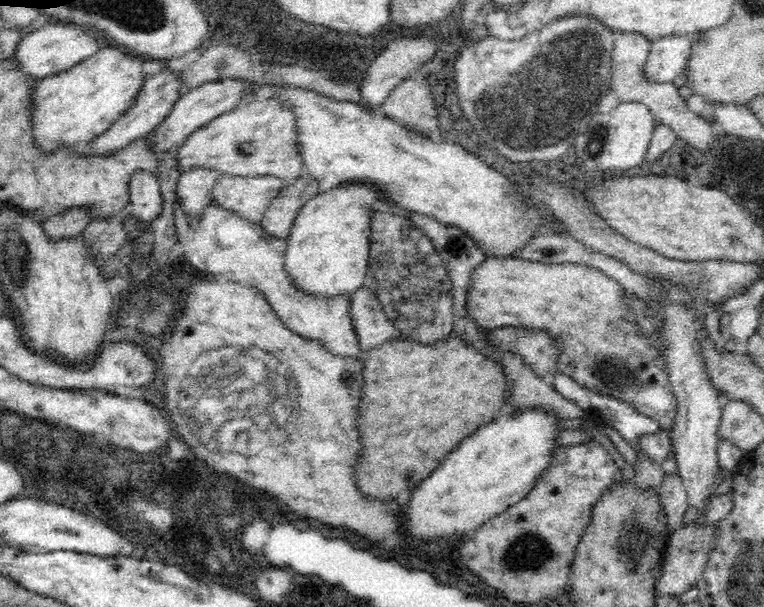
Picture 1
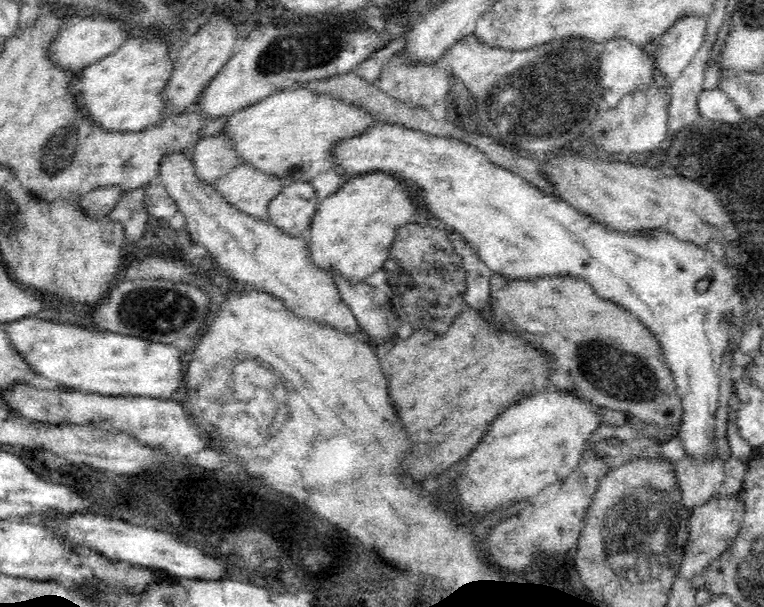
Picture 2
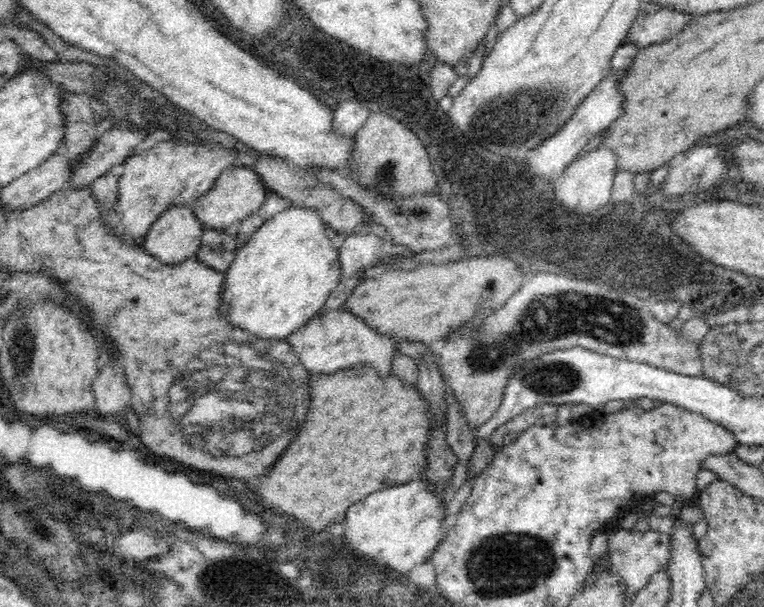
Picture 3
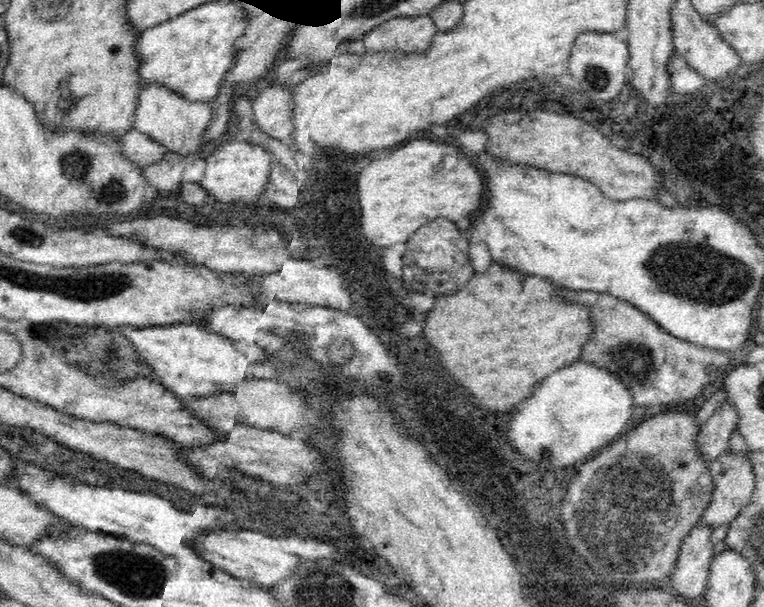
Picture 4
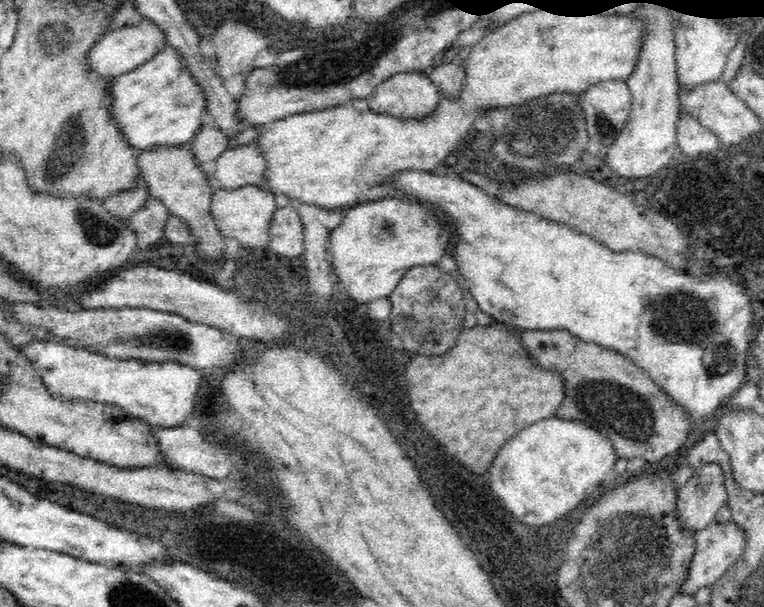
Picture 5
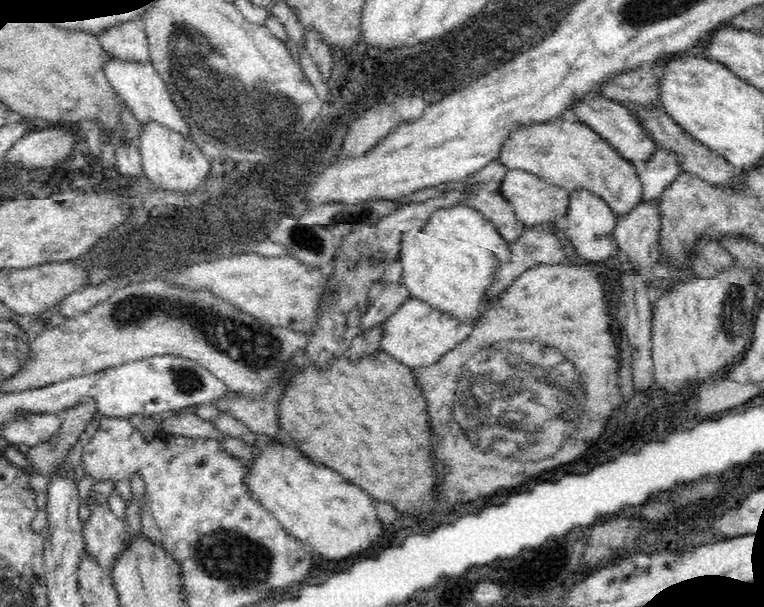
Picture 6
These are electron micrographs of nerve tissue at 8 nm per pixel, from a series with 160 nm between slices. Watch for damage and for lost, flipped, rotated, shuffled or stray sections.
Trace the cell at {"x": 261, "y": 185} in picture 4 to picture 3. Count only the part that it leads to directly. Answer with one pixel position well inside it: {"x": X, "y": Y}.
{"x": 237, "y": 192}

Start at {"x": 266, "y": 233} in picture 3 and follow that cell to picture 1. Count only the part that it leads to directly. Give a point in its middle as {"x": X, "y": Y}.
{"x": 328, "y": 254}

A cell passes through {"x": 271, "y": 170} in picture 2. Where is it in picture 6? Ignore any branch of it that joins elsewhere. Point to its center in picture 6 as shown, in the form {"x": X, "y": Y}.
{"x": 566, "y": 155}

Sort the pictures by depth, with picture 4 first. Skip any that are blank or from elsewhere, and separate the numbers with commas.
4, 5, 2, 1, 6, 3

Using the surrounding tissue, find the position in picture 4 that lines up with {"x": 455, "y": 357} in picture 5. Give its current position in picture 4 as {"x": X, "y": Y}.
{"x": 453, "y": 307}

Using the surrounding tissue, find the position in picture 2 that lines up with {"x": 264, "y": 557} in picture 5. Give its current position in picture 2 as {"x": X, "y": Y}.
{"x": 282, "y": 530}

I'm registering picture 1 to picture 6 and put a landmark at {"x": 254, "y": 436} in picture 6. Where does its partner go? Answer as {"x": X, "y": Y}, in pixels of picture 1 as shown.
{"x": 500, "y": 437}

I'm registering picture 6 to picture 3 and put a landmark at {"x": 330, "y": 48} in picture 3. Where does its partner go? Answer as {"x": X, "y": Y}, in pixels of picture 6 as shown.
{"x": 442, "y": 49}

